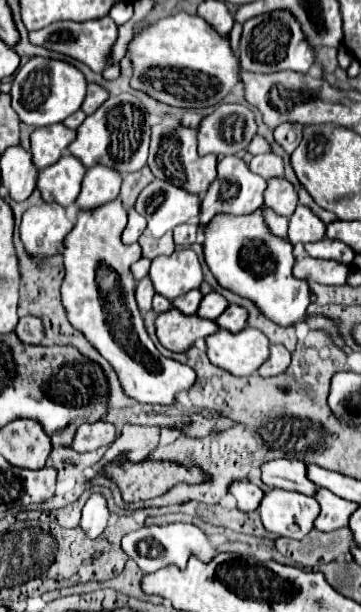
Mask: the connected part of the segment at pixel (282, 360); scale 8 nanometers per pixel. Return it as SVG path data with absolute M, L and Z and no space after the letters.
M271 345L271 355L269 359L259 367L259 375L261 377L273 377L273 375L279 375L283 373L287 367L289 367L289 361L291 361L291 353L281 347L281 345Z

